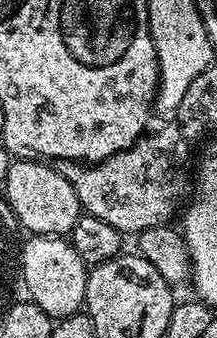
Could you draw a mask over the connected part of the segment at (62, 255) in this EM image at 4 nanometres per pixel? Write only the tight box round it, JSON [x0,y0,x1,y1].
[21,237,89,320]

